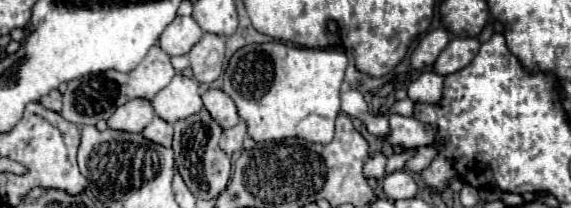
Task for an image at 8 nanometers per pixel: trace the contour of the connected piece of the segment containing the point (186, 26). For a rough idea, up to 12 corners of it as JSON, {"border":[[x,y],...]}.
{"border":[[175,17],[159,37],[167,55],[187,55],[203,31],[193,17]]}

